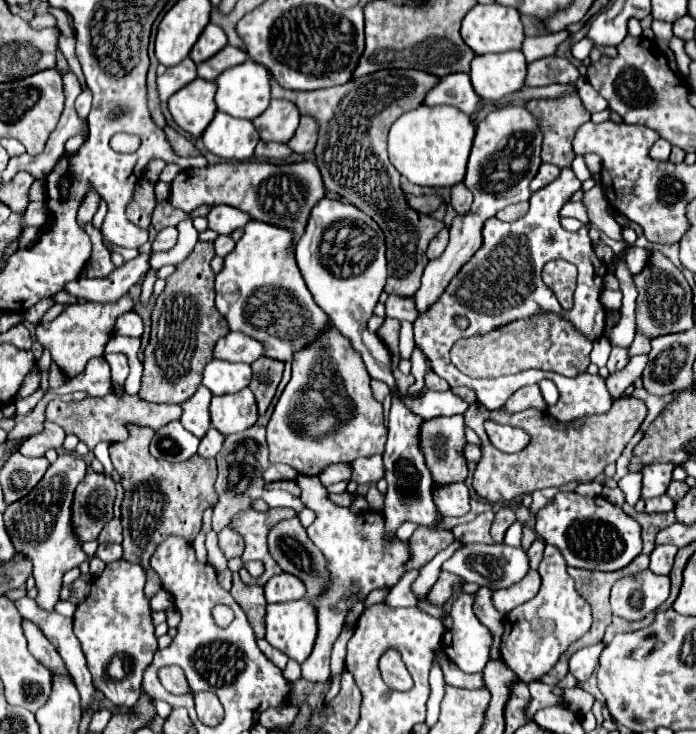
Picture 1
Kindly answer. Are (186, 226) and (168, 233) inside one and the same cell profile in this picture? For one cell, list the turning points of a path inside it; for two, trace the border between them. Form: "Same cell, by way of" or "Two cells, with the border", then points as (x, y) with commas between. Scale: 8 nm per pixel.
Two cells, with the border (153, 252), (169, 251), (172, 250), (172, 247), (175, 247), (177, 245), (178, 229), (176, 229), (176, 226)

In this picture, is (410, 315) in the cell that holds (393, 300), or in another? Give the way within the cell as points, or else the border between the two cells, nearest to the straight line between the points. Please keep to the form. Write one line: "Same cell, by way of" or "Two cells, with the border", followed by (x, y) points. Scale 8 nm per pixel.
Same cell, by way of (402, 314)

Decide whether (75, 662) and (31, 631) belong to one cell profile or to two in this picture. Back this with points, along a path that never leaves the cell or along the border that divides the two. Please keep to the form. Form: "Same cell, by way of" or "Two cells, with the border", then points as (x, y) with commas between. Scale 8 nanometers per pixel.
Two cells, with the border (23, 620), (35, 623), (36, 627), (44, 634), (44, 637), (54, 645), (59, 656), (64, 660), (71, 678)

